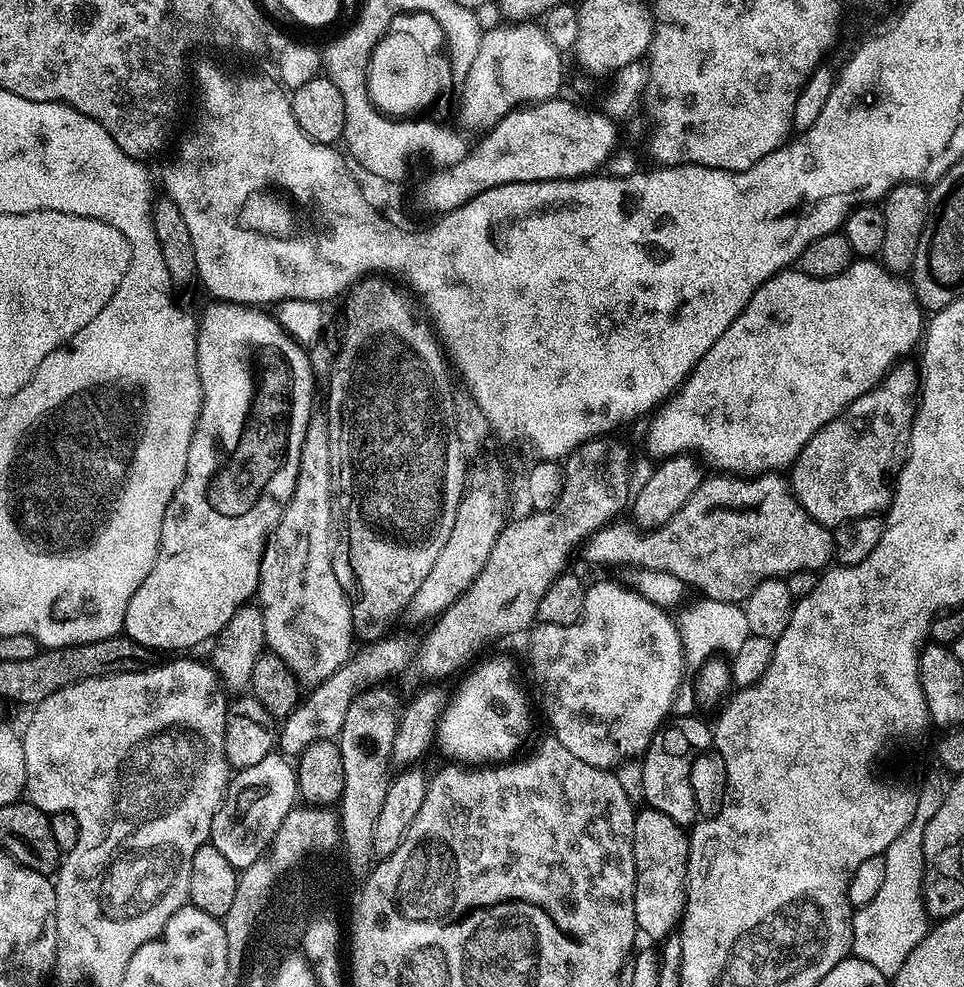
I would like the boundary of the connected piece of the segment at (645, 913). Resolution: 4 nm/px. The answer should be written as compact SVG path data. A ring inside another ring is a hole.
M647 806L637 811L632 839L636 863L634 914L637 929L655 942L677 931L684 919L684 902L688 899L688 838L689 833L678 822L666 818L666 814Z

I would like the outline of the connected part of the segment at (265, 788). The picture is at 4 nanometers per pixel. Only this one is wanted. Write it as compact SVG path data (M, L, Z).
M273 754L262 758L262 762L249 768L241 768L229 779L228 792L224 801L220 803L220 809L212 819L212 832L210 843L223 854L226 862L237 870L243 870L252 863L257 862L272 845L272 839L278 833L283 820L297 807L298 793L296 791L296 769L283 755Z

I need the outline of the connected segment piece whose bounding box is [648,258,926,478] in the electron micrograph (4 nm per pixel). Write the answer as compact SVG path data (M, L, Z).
M857 259L845 272L834 278L814 278L799 270L778 272L756 291L748 305L742 310L742 314L738 314L738 318L734 318L734 322L730 322L726 334L722 334L722 338L718 338L718 342L714 342L706 350L704 357L696 363L696 369L688 375L688 379L680 385L675 395L651 417L653 420L652 425L648 428L648 448L656 455L656 458L695 454L705 465L708 463L712 470L719 470L721 473L731 474L737 478L751 478L787 469L796 463L806 442L810 442L810 438L819 428L826 426L835 416L839 416L853 400L866 394L874 385L880 383L893 364L901 358L907 357L904 355L915 344L917 347L921 343L925 327L926 316L916 300L911 283L907 279L889 272L883 264L875 259Z

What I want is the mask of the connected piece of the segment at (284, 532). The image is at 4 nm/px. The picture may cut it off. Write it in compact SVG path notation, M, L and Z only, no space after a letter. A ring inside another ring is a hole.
M313 415L312 421L308 424L306 430L306 438L302 442L302 454L298 462L298 478L294 482L294 494L290 498L290 502L284 507L282 518L278 522L278 526L268 535L268 543L264 545L264 557L260 563L260 586L258 589L258 607L262 618L264 619L264 643L267 651L273 652L278 658L282 658L282 662L286 662L286 666L296 676L297 681L301 685L315 686L321 684L326 678L330 678L330 674L334 674L345 664L354 651L352 639L354 633L352 631L352 605L347 594L342 590L342 586L338 582L338 578L334 574L334 566L332 565L332 542L334 533L332 531L332 471L330 470L330 434L328 433L328 421L323 415Z

